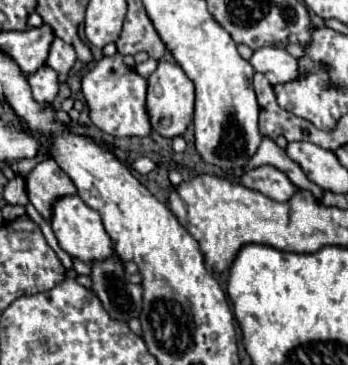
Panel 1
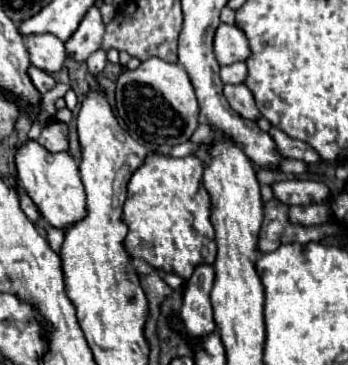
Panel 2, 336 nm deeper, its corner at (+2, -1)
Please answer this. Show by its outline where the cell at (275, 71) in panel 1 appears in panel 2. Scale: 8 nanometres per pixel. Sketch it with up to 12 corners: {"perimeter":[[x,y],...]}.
{"perimeter":[[230,24],[214,32],[214,56],[228,66],[250,56],[244,32]]}

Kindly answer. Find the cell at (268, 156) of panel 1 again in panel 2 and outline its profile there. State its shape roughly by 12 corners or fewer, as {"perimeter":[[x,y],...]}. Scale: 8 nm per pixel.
{"perimeter":[[226,84],[224,96],[242,118],[258,120],[260,112],[246,84]]}

